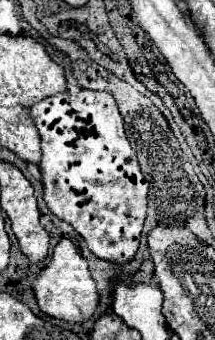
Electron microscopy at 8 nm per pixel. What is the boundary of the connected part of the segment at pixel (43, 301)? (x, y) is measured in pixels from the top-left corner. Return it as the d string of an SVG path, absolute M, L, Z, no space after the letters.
M63 238L55 246L53 256L51 256L51 262L45 268L41 268L35 274L29 272L23 280L31 284L39 308L45 314L49 314L49 316L61 318L65 322L83 322L83 320L91 318L93 312L95 312L95 308L97 308L99 296L97 296L95 282L89 276L87 260L79 254L77 246L69 238Z

